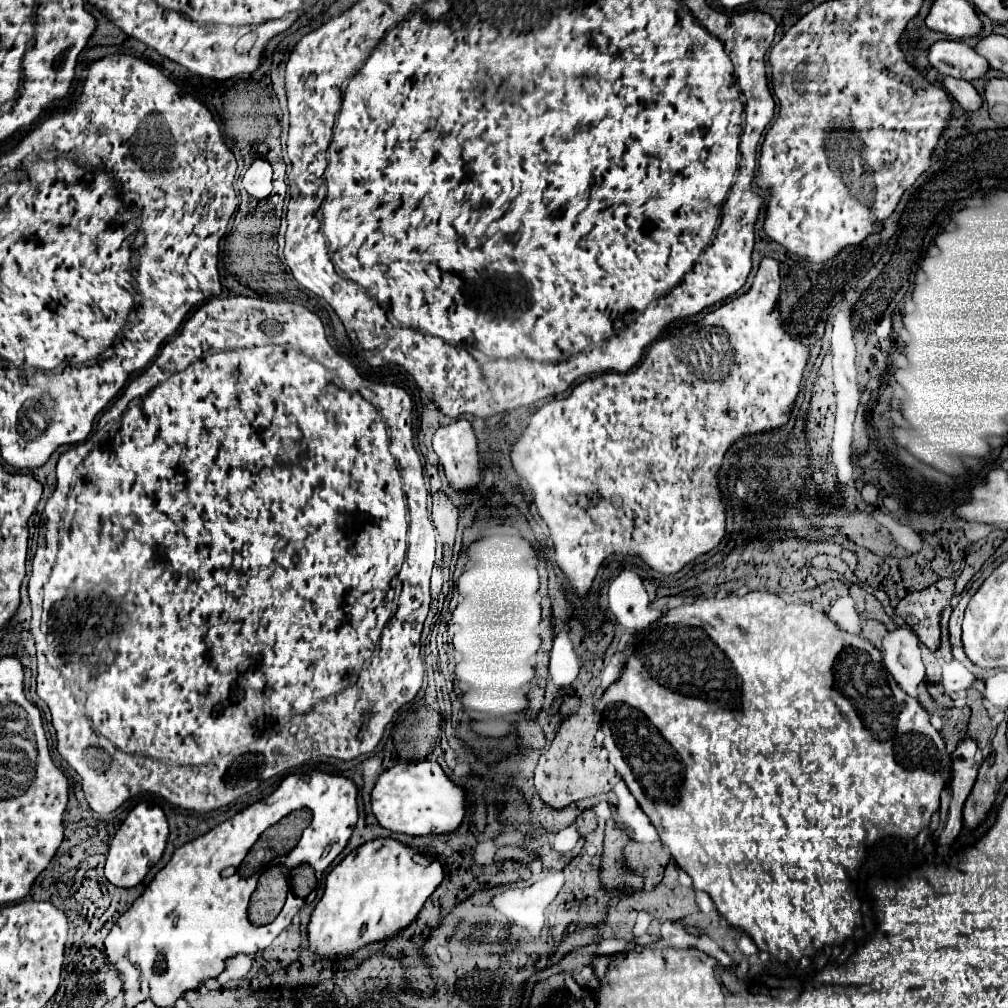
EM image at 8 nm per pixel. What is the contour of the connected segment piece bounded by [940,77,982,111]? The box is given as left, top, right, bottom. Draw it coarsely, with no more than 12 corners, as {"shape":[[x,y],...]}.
{"shape":[[942,77],[946,93],[966,111],[976,111],[982,97],[970,81]]}

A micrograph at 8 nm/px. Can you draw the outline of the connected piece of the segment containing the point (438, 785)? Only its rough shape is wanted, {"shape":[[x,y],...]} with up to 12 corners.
{"shape":[[400,763],[372,789],[396,833],[452,833],[466,791],[438,763]]}

